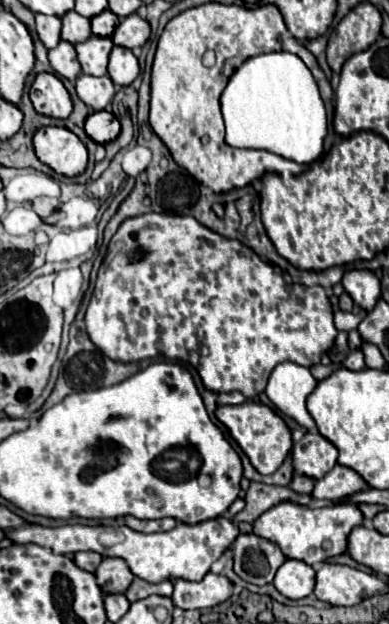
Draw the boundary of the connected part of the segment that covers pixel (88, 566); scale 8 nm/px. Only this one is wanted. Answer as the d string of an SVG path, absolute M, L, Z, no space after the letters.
M83 551L83 553L75 553L75 565L89 571L89 573L95 573L95 569L99 567L99 563L103 561L103 557L99 553L93 553L93 551Z

